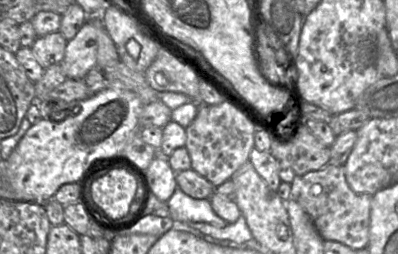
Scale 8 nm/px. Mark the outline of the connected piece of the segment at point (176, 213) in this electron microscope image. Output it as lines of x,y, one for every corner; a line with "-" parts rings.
178,186
167,204
174,222
206,222
219,228
229,224
215,214
209,199
194,199

